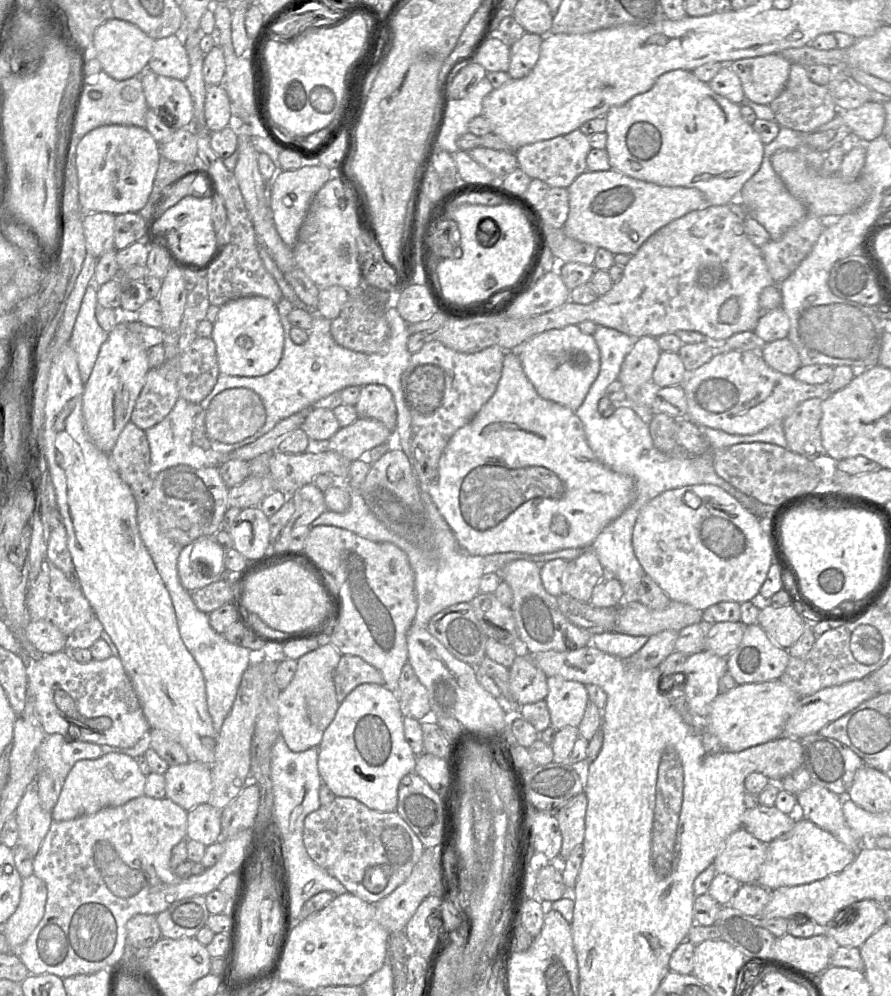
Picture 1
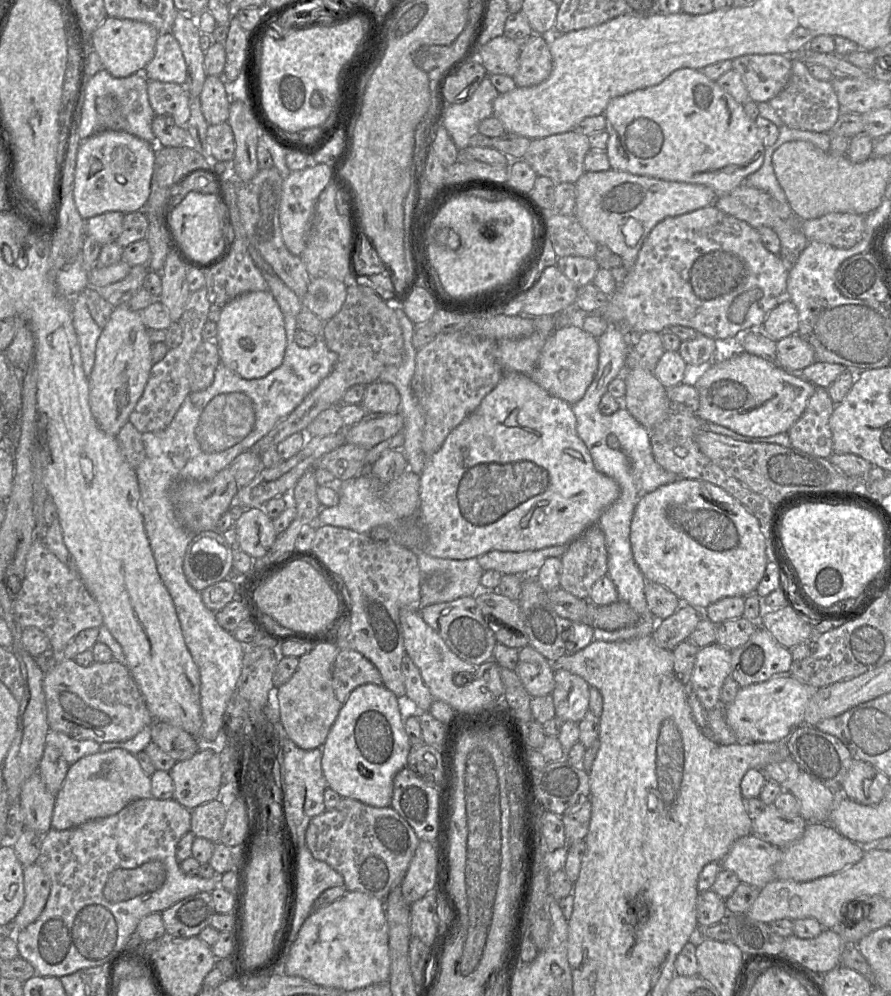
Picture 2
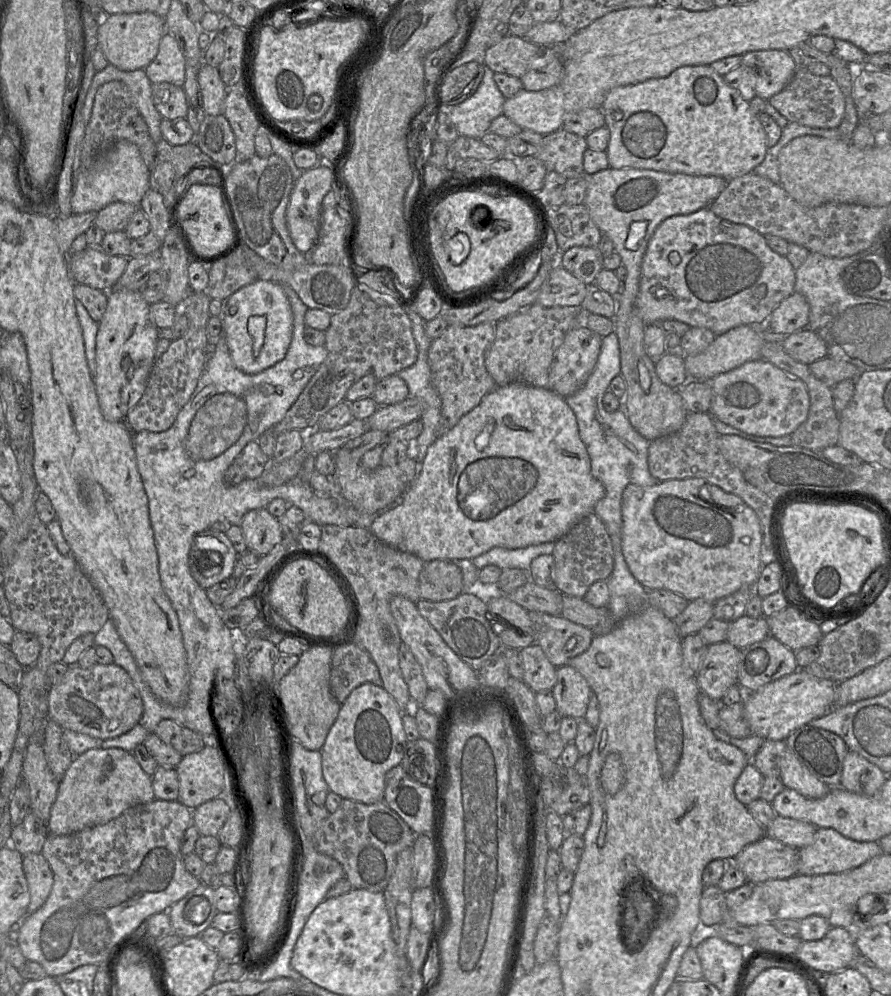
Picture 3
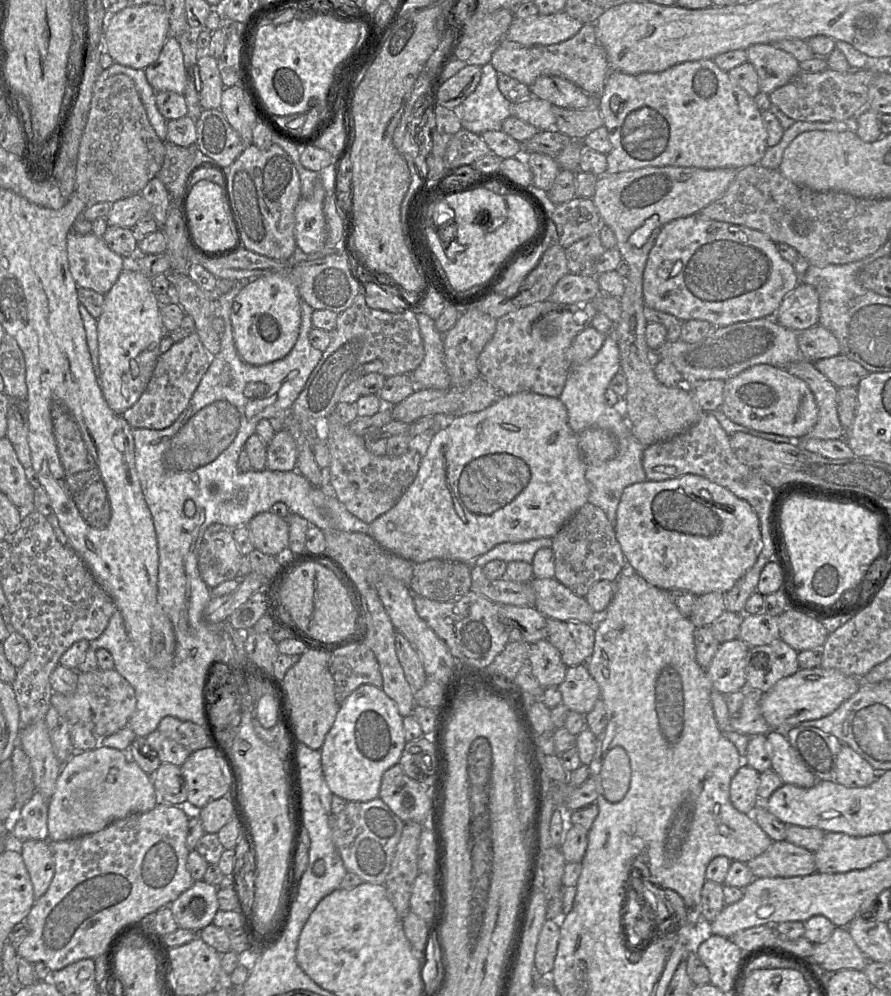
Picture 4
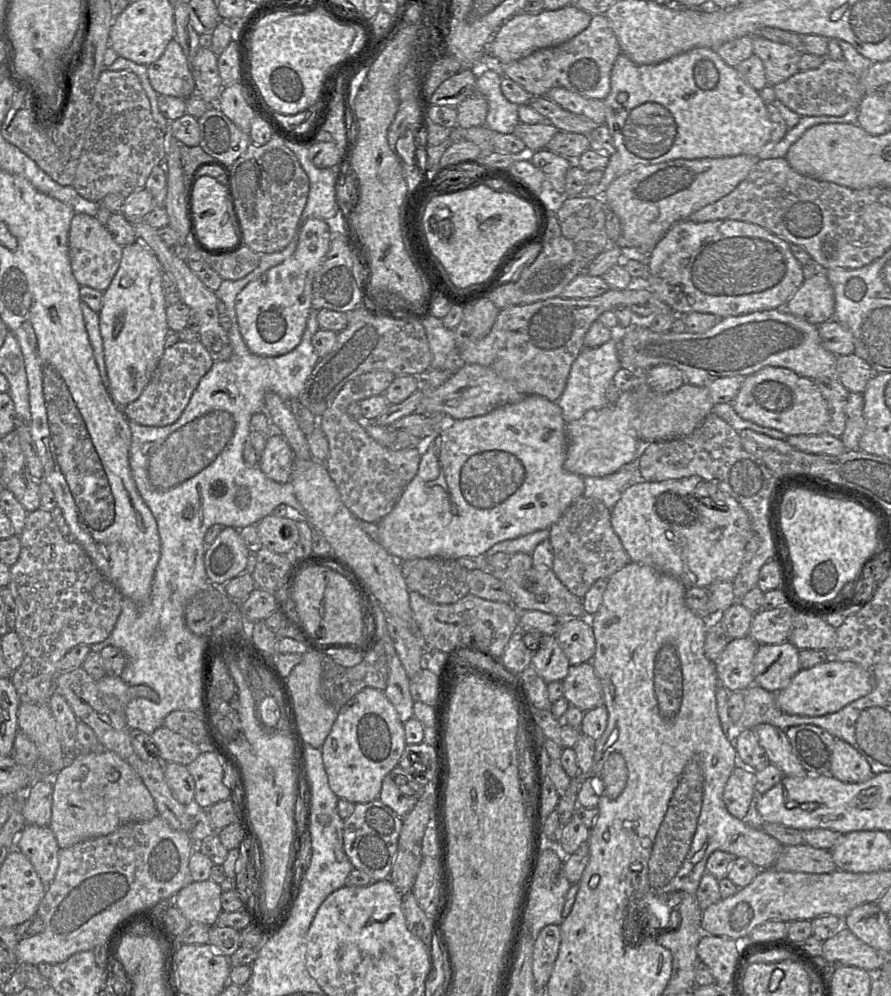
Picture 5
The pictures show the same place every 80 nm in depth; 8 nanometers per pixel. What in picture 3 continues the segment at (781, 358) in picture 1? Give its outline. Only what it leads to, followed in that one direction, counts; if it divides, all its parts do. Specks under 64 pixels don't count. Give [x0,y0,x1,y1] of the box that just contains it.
[781,329,828,365]

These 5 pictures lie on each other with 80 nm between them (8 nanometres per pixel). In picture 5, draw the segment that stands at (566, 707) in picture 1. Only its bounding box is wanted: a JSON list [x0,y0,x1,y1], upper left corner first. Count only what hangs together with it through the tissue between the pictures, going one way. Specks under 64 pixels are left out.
[562,662,604,711]

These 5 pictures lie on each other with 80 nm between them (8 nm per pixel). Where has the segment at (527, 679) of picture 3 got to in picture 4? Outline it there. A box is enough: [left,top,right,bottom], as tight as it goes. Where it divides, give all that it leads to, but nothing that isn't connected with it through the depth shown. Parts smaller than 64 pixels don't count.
[528,639,567,688]

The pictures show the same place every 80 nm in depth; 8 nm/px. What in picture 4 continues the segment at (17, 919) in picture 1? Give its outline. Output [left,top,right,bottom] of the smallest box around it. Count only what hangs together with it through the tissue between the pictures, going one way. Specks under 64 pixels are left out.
[17,840,55,900]

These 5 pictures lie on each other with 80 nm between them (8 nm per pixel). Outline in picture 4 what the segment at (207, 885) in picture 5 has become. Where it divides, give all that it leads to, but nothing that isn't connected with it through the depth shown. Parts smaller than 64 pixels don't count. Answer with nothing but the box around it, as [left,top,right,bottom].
[169,881,220,931]

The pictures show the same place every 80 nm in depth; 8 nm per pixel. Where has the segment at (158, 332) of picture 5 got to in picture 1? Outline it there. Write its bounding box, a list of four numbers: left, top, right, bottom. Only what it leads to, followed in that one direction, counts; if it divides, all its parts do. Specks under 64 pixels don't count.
[82,318,150,453]

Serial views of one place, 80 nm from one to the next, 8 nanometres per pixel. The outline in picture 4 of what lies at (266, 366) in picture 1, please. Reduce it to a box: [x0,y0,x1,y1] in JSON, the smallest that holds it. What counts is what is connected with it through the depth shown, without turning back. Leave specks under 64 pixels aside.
[231,275,301,365]

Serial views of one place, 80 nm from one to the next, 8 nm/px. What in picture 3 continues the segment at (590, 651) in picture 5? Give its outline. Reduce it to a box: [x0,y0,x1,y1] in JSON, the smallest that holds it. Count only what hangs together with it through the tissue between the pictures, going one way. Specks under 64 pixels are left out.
[529,611,592,666]

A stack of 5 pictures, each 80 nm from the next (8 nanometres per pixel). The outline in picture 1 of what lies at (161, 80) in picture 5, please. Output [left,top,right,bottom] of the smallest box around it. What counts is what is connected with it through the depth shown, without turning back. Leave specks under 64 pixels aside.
[147,35,189,81]

